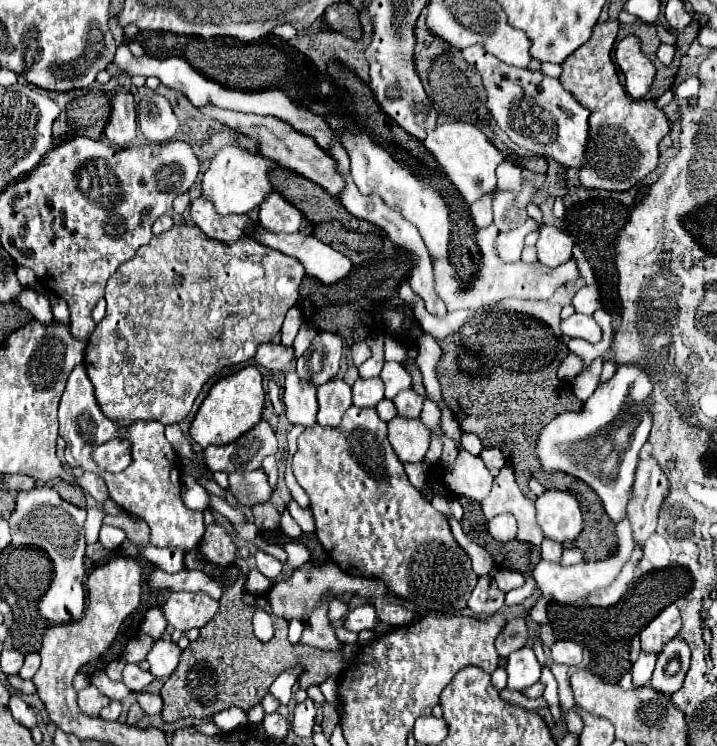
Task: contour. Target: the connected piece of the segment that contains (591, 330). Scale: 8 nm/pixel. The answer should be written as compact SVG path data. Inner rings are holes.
M577 312L561 322L561 332L567 338L581 338L591 344L597 344L603 336L601 328L593 320L593 316L585 316L585 314L577 314Z

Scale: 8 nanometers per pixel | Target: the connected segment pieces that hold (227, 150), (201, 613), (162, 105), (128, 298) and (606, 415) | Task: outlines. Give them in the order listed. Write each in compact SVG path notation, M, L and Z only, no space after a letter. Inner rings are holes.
M235 142L227 144L213 156L203 174L203 196L215 204L219 214L247 214L273 192L269 174L277 168L281 168L281 164L263 156L259 148L247 150Z
M171 592L163 604L167 622L181 632L203 628L219 610L219 602L205 592Z
M149 92L139 100L137 122L143 136L151 142L171 140L179 128L179 120L171 110L169 100L155 92Z
M191 222L189 224L175 224L165 234L153 236L147 246L141 246L137 250L133 260L121 264L117 268L117 272L109 278L107 288L105 288L107 314L97 324L95 332L91 334L91 338L87 342L87 348L85 348L83 364L87 368L87 374L89 374L91 382L93 382L95 398L97 398L97 404L101 406L103 414L109 416L109 420L117 422L119 428L131 426L131 422L137 422L137 420L157 420L157 422L161 422L165 426L167 424L177 424L177 422L185 420L189 410L191 410L191 406L193 406L193 402L195 402L195 398L199 396L203 384L209 378L219 374L225 366L235 366L235 364L241 364L245 360L251 360L255 356L259 344L269 342L281 330L281 324L283 324L283 318L285 318L287 310L297 304L299 284L301 284L303 274L305 274L303 266L295 258L289 258L289 256L281 254L279 250L269 250L267 246L261 246L253 238L239 238L237 242L225 246L223 242L209 238L205 232L201 232Z
M619 366L615 376L601 384L583 404L581 412L563 412L539 434L535 454L541 468L547 472L565 472L587 482L603 502L607 516L613 522L625 518L625 506L633 486L639 450L649 438L651 414L643 402L651 396L649 374L635 366Z

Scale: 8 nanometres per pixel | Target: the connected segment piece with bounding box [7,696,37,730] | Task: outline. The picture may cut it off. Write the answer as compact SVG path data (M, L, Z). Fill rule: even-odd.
M11 696L11 700L9 700L7 706L9 706L13 718L15 718L19 724L27 726L29 730L37 724L37 718L35 718L31 706L29 706L25 700L21 700L21 696Z

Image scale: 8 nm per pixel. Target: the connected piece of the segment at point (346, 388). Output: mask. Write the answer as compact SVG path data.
M333 378L319 386L317 400L319 400L317 424L337 426L341 422L343 412L353 404L351 402L351 386L345 384L341 378Z

